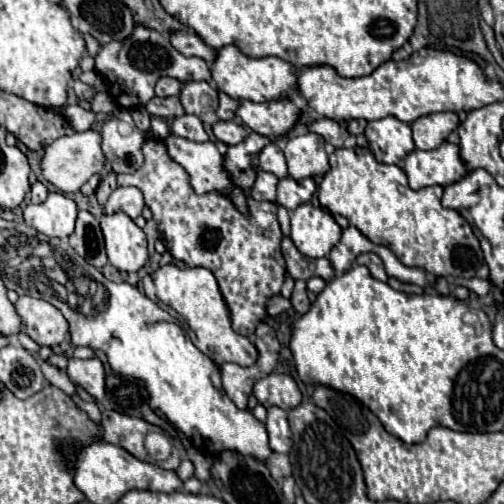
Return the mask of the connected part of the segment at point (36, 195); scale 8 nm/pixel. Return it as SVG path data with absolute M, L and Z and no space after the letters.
M37 181L37 183L31 185L31 201L33 203L43 203L47 199L47 195L49 195L49 191L47 191L47 187L43 183Z

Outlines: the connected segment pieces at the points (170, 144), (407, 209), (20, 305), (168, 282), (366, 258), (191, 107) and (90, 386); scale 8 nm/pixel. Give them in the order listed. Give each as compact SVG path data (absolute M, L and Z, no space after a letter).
M171 135L171 137L165 141L165 145L167 145L167 149L169 149L171 159L177 161L177 163L189 173L191 187L193 187L195 193L199 193L199 195L203 195L203 193L211 193L211 191L223 193L223 195L227 195L227 197L233 201L233 205L235 205L243 215L249 215L249 209L247 209L247 197L245 197L243 189L237 187L237 185L233 183L231 175L229 175L227 169L223 167L223 157L221 157L221 153L217 151L215 143L211 143L211 141L195 143L195 141L185 141L185 139L181 139L181 137L173 137L173 135Z
M367 147L335 149L329 155L329 165L331 169L325 173L319 185L319 191L317 191L317 197L323 209L327 209L333 215L339 213L347 217L349 223L353 223L369 241L373 241L375 245L389 247L395 253L395 257L407 267L423 267L427 269L427 273L439 275L439 277L449 277L449 275L465 277L465 279L475 277L477 267L483 265L479 241L473 235L471 225L457 211L445 209L441 205L443 189L439 185L413 191L407 185L407 177L403 169L399 169L397 165L385 165L385 163L375 161L373 153Z
M19 297L15 303L15 311L21 317L27 335L37 345L55 347L65 339L69 331L69 325L63 319L61 311L43 299Z
M169 263L145 275L141 283L143 283L145 295L175 317L184 326L193 344L199 347L199 351L203 351L211 361L215 361L217 365L231 361L241 367L249 367L257 361L255 345L247 337L231 329L227 305L209 269L203 269L203 267L179 269L177 265Z
M363 253L363 255L357 257L357 263L359 263L359 265L365 265L375 279L387 283L389 277L387 277L387 273L385 273L385 267L383 267L383 261L381 261L379 255L375 255L375 253Z
M187 81L181 87L181 93L179 93L179 99L181 99L181 105L183 105L185 113L193 113L193 115L205 113L205 107L201 105L203 95L209 95L213 99L211 105L215 109L217 107L217 91L211 89L211 85L205 83L205 81Z
M71 357L69 365L67 365L67 375L75 385L83 387L89 395L103 401L103 397L105 397L105 371L103 371L103 363L97 357L91 357L91 359Z

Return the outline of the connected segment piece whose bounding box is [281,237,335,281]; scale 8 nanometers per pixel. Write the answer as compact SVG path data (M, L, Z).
M283 237L281 239L281 251L287 263L287 271L293 279L311 279L311 277L321 277L321 279L331 279L335 275L331 261L329 259L309 259L305 255L301 255L297 251L297 247L293 245L291 237Z

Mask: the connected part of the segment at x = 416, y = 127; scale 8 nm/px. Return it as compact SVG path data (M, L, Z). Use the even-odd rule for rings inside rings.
M431 113L425 117L419 117L411 123L413 129L413 141L417 149L435 149L441 145L447 135L459 125L459 119L455 113Z

